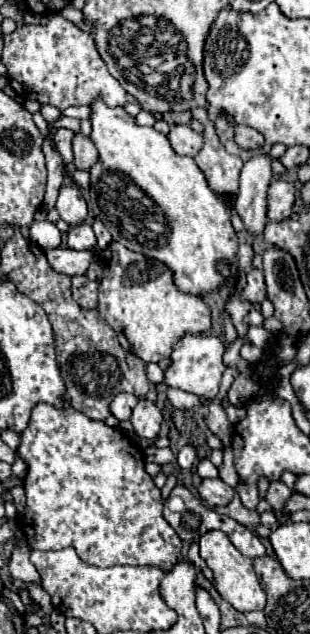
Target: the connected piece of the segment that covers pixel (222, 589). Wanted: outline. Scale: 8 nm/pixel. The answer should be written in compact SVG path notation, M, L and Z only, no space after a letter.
M208 531L206 535L200 537L200 557L208 563L208 567L214 573L214 585L220 593L220 597L224 601L228 601L234 609L238 611L254 611L254 609L262 609L266 605L266 593L260 587L260 581L254 573L252 567L252 559L244 557L228 539L228 535L224 535L222 531Z

